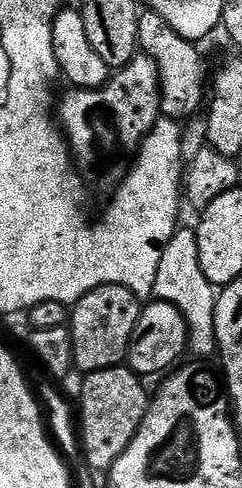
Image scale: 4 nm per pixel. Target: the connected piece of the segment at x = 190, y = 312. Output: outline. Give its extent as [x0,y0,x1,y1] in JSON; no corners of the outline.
[153,227,218,358]

